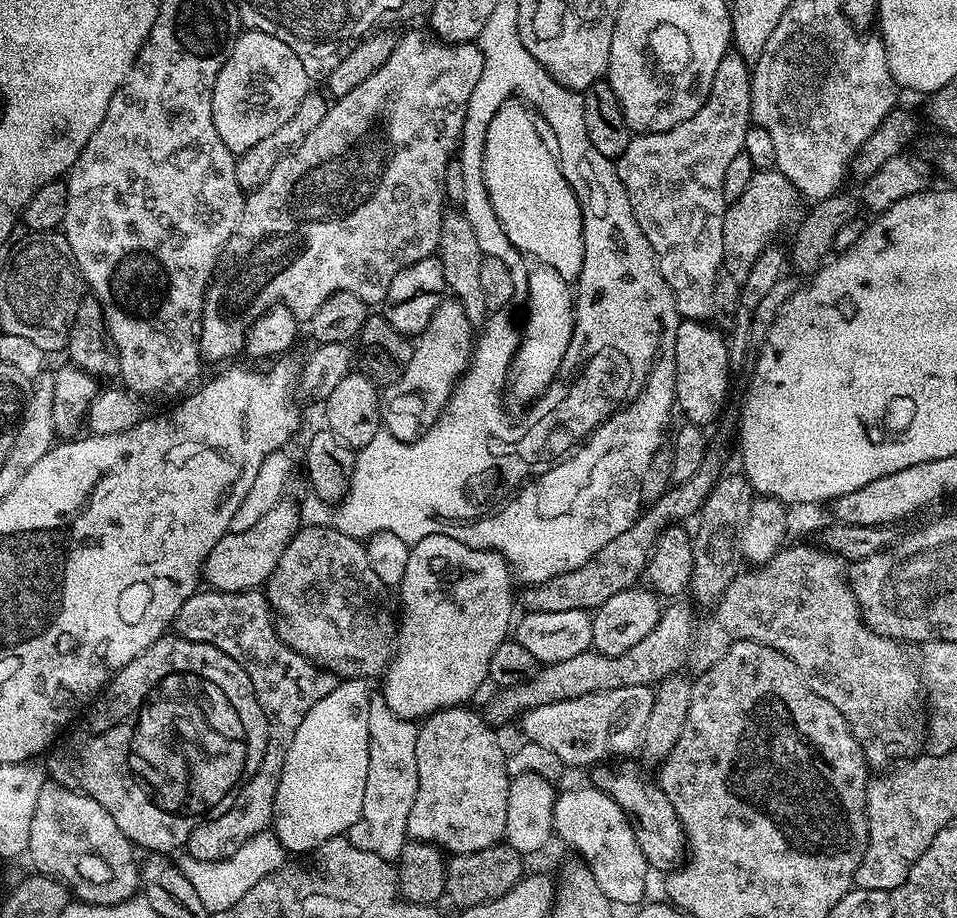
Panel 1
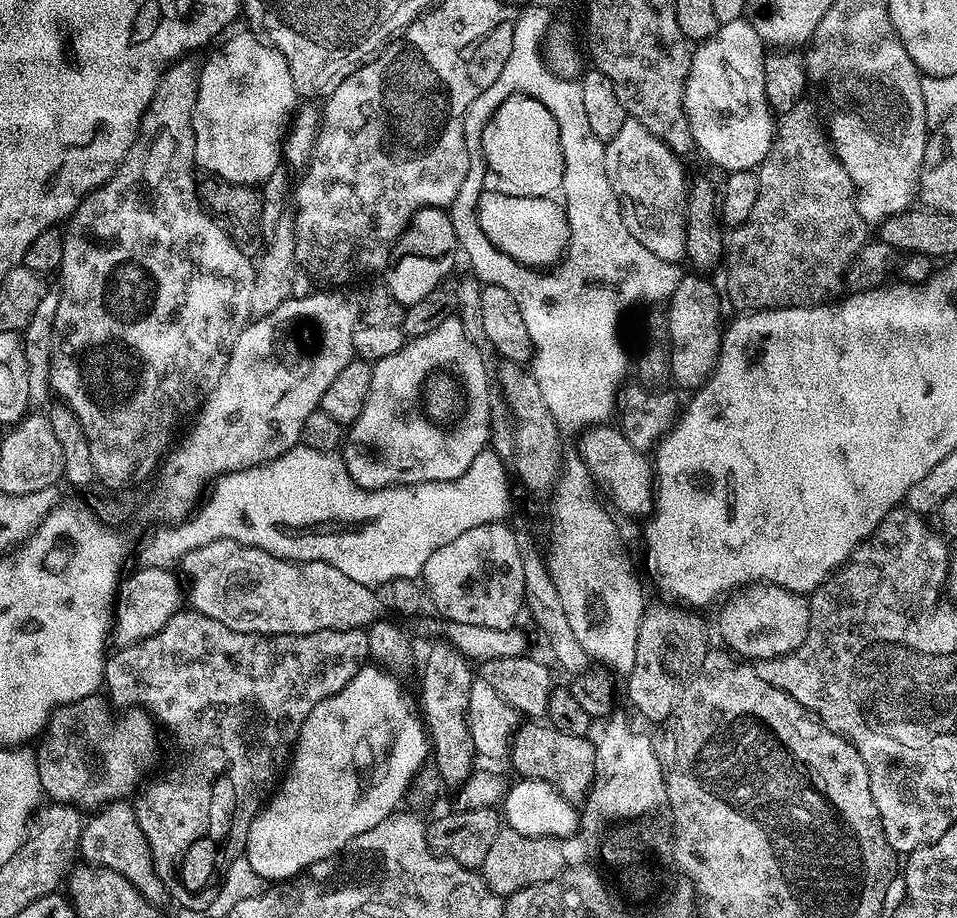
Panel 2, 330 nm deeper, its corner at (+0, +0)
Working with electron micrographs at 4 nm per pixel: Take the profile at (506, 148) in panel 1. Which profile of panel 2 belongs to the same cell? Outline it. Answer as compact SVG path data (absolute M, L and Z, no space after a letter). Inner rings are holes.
M486 190L480 195L476 217L486 238L490 238L498 250L520 264L540 270L555 265L568 247L568 213L554 201L547 196L512 197L497 190Z

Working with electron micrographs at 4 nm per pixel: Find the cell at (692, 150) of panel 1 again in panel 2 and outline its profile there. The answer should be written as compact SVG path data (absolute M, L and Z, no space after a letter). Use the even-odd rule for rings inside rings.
M625 118L622 122L622 130L614 134L614 138L606 141L604 146L604 165L606 166L606 178L610 178L610 186L614 186L614 194L620 203L622 218L626 222L626 230L650 250L650 254L658 254L671 264L683 261L686 250L686 222L684 210L686 207L686 179L684 170L680 166L681 160L672 153L661 140L654 138L642 122Z

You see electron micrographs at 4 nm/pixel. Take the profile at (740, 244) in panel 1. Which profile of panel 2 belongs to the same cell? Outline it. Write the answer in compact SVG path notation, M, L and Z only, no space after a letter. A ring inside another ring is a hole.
M805 98L794 102L790 110L786 110L779 117L776 125L776 139L772 142L772 149L768 151L768 156L760 163L758 169L760 181L758 182L758 198L754 202L754 210L750 210L750 218L742 222L734 229L726 240L726 264L728 260L728 273L724 276L724 284L728 287L728 296L732 299L732 304L741 313L764 312L768 308L813 308L819 304L831 304L841 299L840 291L845 291L848 268L856 261L856 256L869 243L870 225L858 214L856 205L856 188L852 184L850 174L846 172L846 166L842 166L839 157L836 156L835 149L832 148L829 129L820 121L820 112L816 109L816 104L811 98Z

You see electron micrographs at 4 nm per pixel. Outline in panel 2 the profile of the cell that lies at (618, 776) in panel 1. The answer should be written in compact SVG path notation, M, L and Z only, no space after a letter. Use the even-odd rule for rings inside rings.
M524 722L512 735L510 761L517 777L544 780L573 802L583 801L596 777L594 744L588 736L571 736L548 722Z

